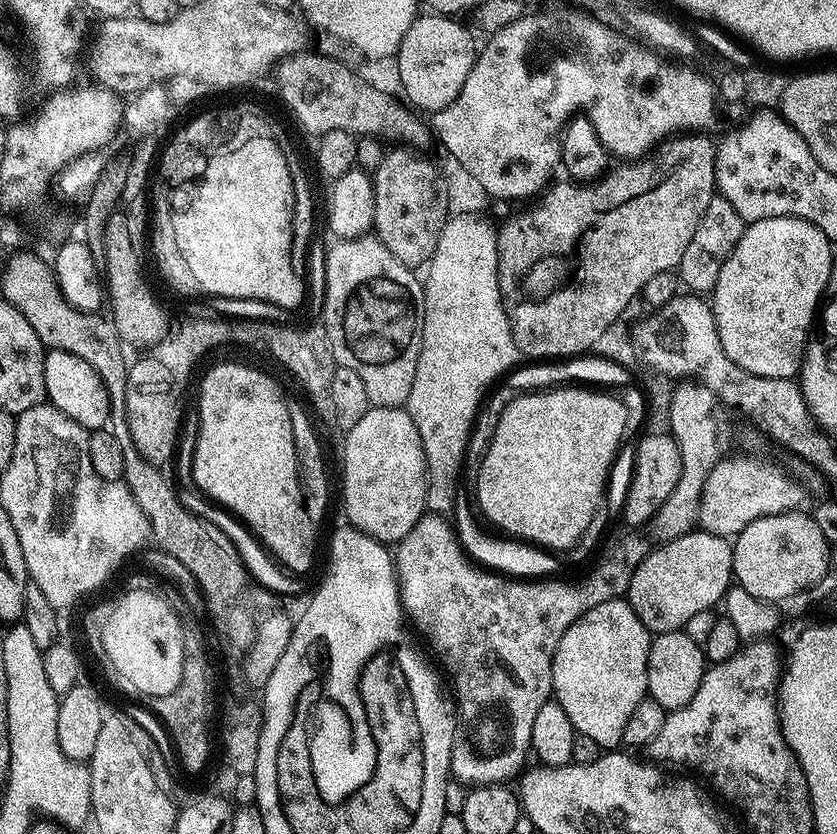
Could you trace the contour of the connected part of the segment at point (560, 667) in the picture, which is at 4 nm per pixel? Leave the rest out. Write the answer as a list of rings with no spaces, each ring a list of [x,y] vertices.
[[[621,598],[602,602],[602,606],[594,606],[594,610],[586,610],[582,618],[578,618],[562,634],[562,642],[558,642],[558,650],[552,663],[552,690],[555,703],[566,710],[566,718],[576,728],[579,735],[594,738],[601,749],[612,750],[622,741],[622,730],[626,730],[626,722],[634,711],[634,706],[648,696],[648,648],[652,644],[652,636],[648,627],[640,621],[638,614]]]

